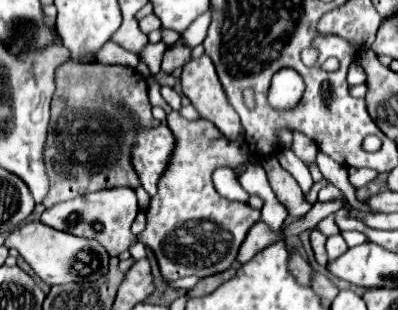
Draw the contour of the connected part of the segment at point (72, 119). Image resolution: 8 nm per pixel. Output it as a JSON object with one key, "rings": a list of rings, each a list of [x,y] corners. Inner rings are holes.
{"rings":[[[72,61],[62,63],[56,69],[52,117],[44,145],[44,161],[50,179],[50,191],[48,199],[44,199],[44,207],[110,187],[140,187],[140,179],[130,159],[136,125],[142,129],[160,125],[160,121],[152,117],[146,79],[136,69],[102,65],[98,61],[86,65]],[[120,105],[134,117],[126,117],[126,111]]]}

